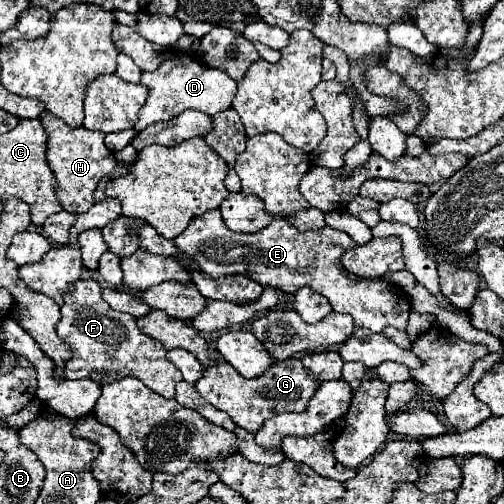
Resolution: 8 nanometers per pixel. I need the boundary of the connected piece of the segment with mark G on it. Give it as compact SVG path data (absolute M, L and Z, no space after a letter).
M298 359L274 363L264 375L254 379L240 377L240 373L236 373L236 369L224 361L218 365L206 365L204 375L196 381L198 393L208 403L226 411L238 427L244 427L250 433L256 433L262 423L274 415L280 415L284 411L304 411L308 399L314 395L318 385L320 383Z

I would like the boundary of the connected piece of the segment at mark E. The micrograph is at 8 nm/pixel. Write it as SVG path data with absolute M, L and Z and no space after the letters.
M212 209L196 219L174 239L180 255L176 255L176 261L188 269L188 263L196 263L198 271L208 277L224 277L224 275L248 275L254 281L262 283L264 287L278 287L286 293L296 293L300 287L310 287L324 295L332 309L336 313L350 313L354 317L354 337L356 339L368 339L374 333L382 333L384 327L398 327L400 331L406 331L408 327L408 315L410 315L410 301L400 287L392 287L390 283L380 283L380 279L350 279L350 275L344 271L340 263L340 255L344 251L350 251L356 243L350 235L336 231L332 227L324 227L320 231L298 231L294 225L290 225L284 217L276 215L274 221L264 227L258 233L232 233L220 215L218 209Z

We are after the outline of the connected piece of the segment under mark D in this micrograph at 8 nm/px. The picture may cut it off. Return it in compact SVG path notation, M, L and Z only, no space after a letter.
M180 51L172 53L164 63L160 63L156 71L142 73L140 83L148 87L148 99L138 113L138 121L134 125L136 131L142 131L144 127L158 121L168 121L186 109L196 109L206 115L214 115L218 111L228 109L236 95L236 81L230 79L224 71L206 67L198 63L192 55Z

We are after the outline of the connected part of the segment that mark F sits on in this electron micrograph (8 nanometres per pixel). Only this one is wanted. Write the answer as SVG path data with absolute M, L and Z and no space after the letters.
M80 279L74 285L68 287L68 291L64 293L64 305L62 305L62 319L56 325L56 331L60 335L60 339L64 339L64 343L68 343L72 357L68 359L68 363L64 365L64 375L66 379L92 379L98 385L106 385L106 383L114 383L122 377L136 377L142 383L146 383L152 391L160 393L166 399L174 397L174 387L178 381L182 381L182 375L176 367L172 367L172 363L166 359L166 349L160 341L144 335L138 327L136 327L136 317L128 315L128 313L118 313L114 311L104 299L102 299L102 287L94 281L94 279Z

